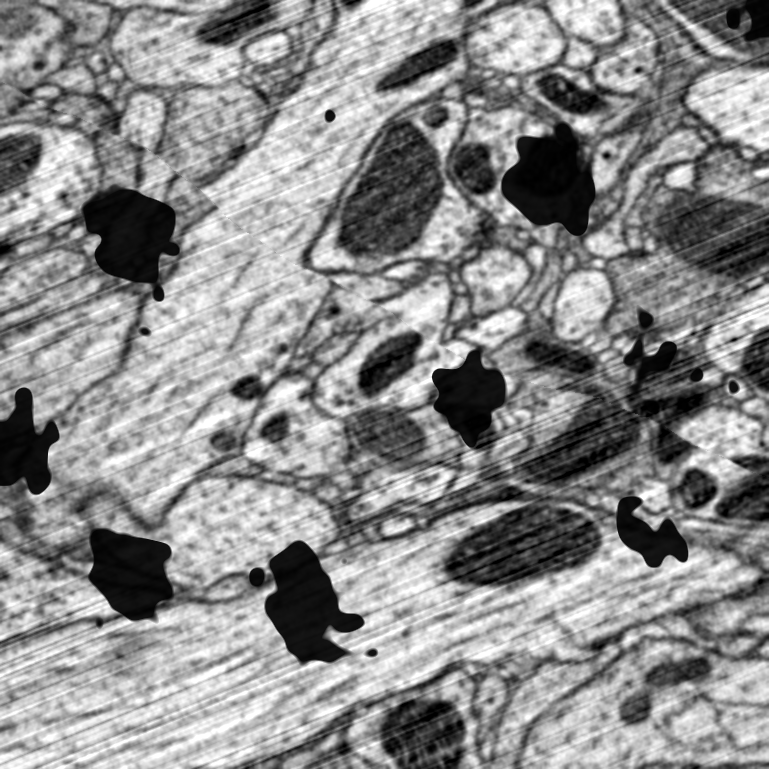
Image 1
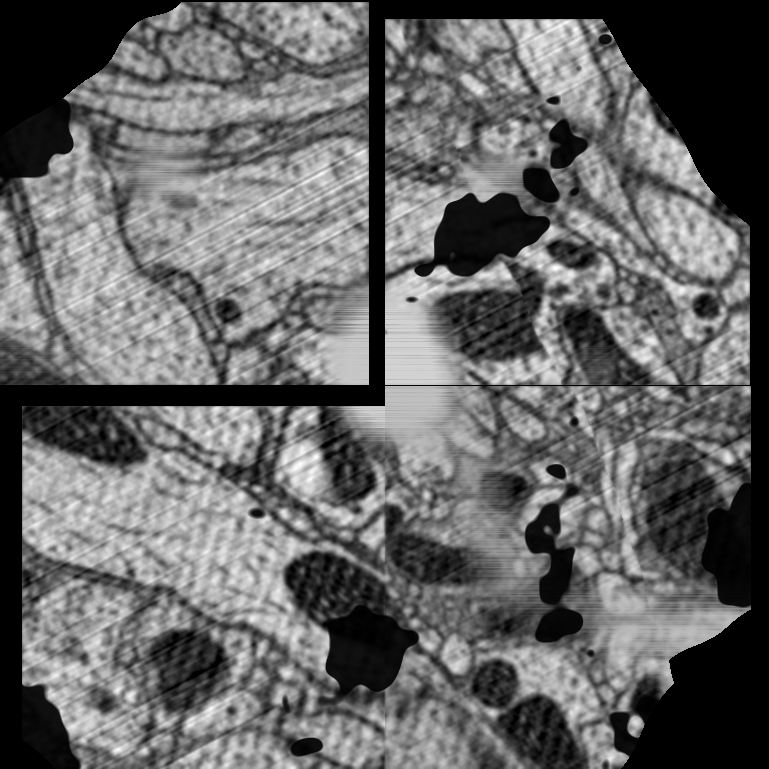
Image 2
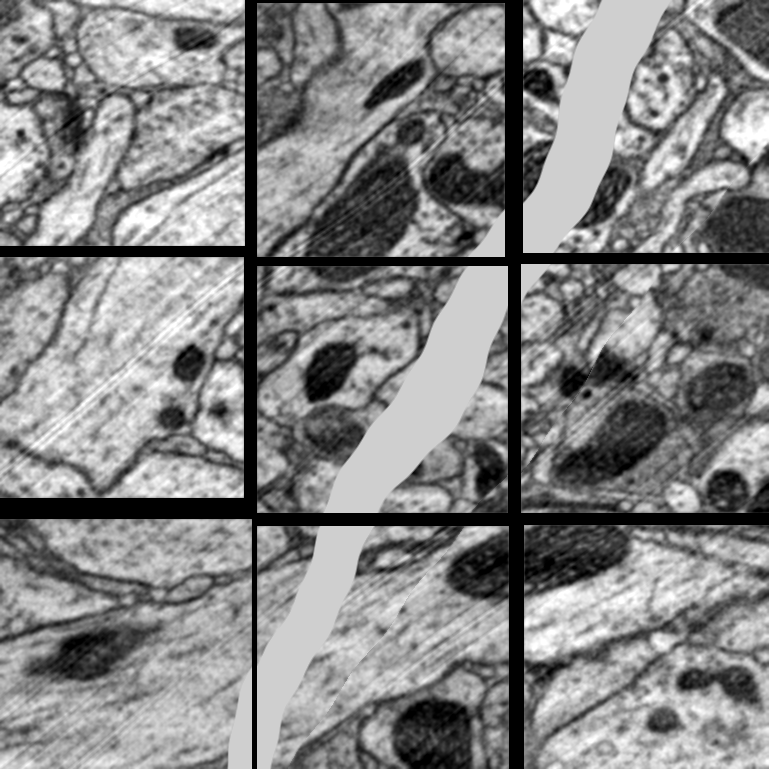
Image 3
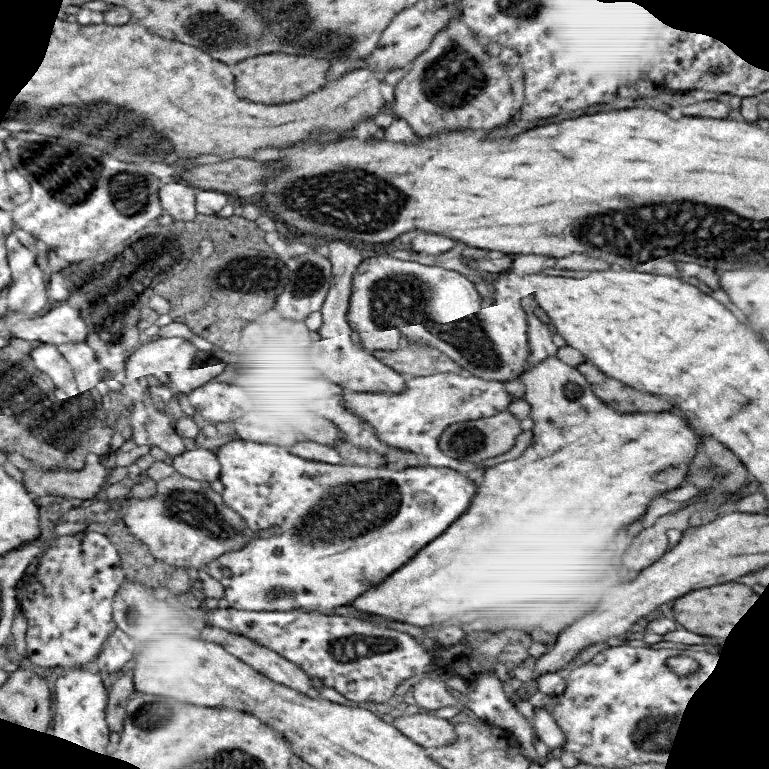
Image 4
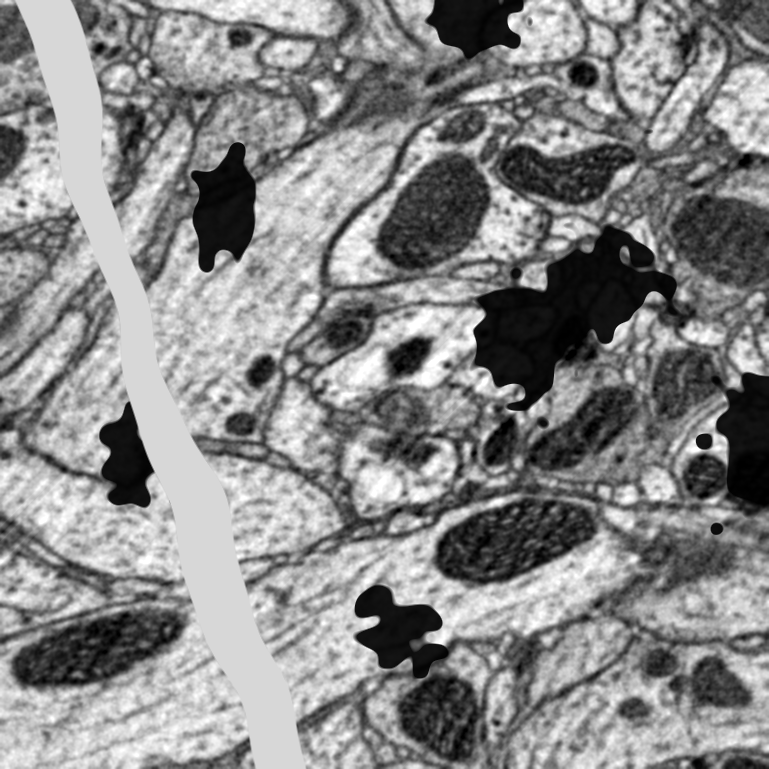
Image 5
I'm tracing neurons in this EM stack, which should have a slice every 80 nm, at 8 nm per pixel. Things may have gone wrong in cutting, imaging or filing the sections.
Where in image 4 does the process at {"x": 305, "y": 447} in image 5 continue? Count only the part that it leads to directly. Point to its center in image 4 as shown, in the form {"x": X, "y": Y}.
{"x": 542, "y": 346}

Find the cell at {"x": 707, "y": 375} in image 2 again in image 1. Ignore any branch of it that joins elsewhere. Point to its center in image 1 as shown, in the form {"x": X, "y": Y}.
{"x": 620, "y": 69}

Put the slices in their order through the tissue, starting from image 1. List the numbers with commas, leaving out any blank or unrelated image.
1, 3, 5, 2, 4

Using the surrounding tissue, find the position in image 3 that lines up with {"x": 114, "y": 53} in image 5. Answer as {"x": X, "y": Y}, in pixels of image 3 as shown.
{"x": 42, "y": 47}

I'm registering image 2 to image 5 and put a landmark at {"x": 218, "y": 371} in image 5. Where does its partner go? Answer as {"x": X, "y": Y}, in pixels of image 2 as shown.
{"x": 253, "y": 259}

